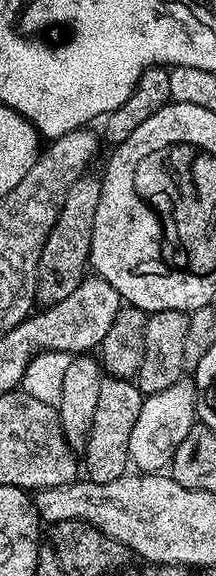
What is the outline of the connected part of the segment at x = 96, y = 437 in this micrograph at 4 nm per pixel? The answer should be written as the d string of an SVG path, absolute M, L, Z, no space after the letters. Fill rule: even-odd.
M104 375L101 395L97 397L97 411L93 414L93 426L89 430L87 447L82 449L81 460L87 463L86 479L104 484L121 478L129 468L129 434L137 414L141 411L144 395L138 383L119 380L116 376Z

